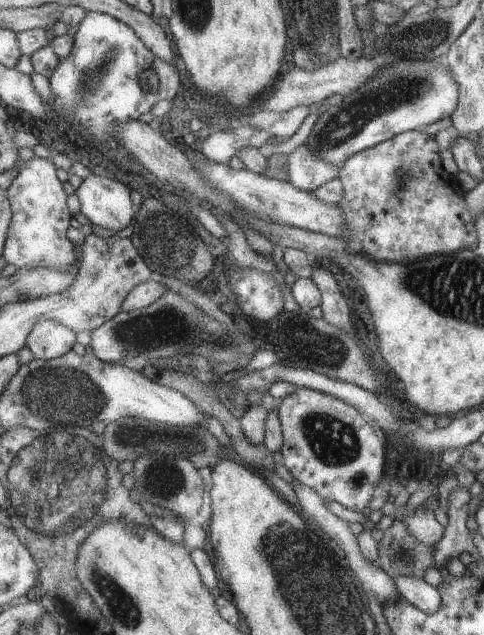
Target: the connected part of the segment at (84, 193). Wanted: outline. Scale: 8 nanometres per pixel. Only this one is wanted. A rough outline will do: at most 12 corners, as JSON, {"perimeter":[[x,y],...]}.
{"perimeter":[[87,176],[75,191],[82,214],[111,232],[129,226],[129,190]]}

